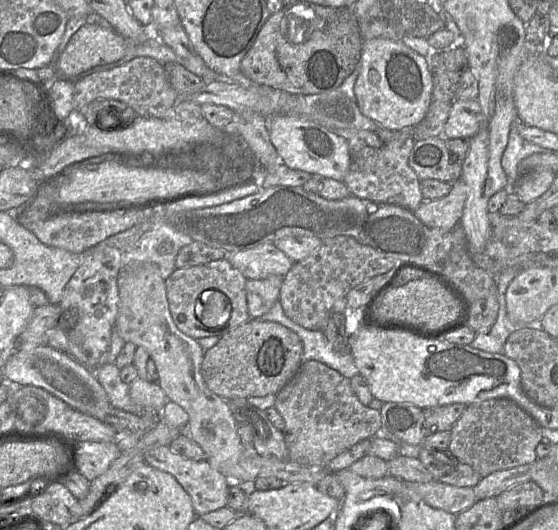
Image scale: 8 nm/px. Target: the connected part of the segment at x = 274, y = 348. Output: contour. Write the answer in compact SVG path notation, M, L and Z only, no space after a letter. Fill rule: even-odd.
M250 318L224 333L203 356L201 374L208 389L224 400L276 395L302 364L302 342L276 322Z

